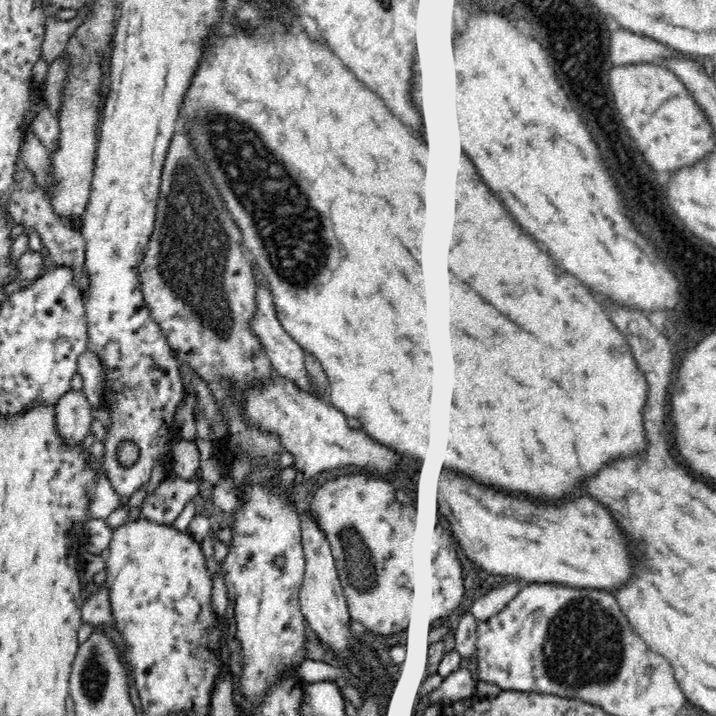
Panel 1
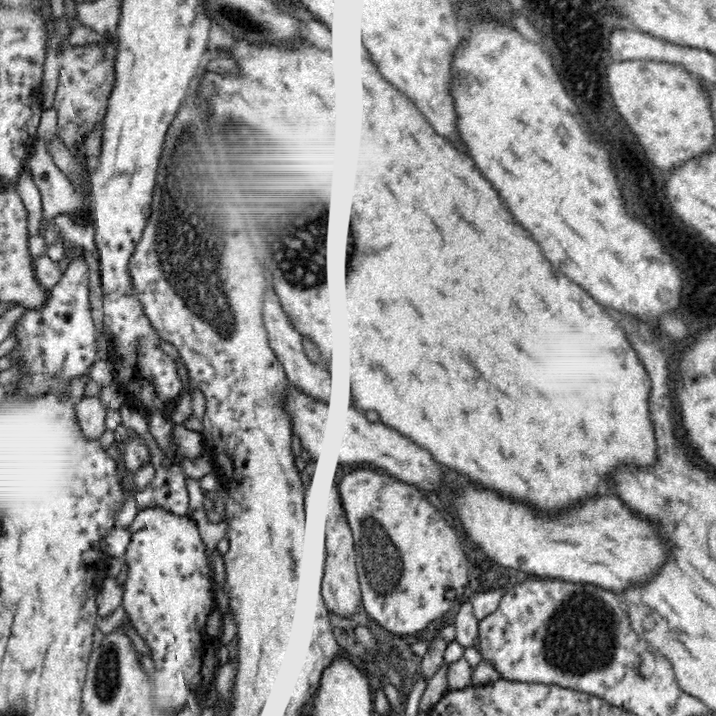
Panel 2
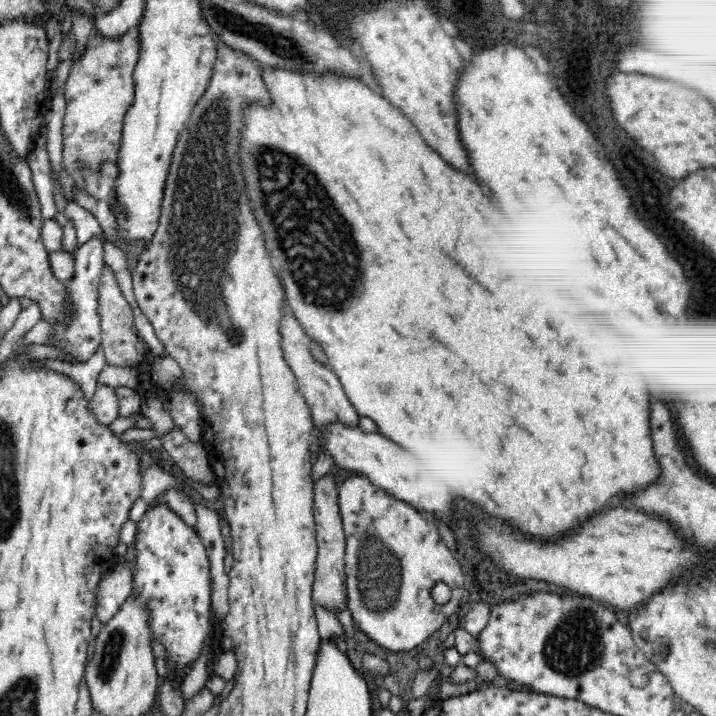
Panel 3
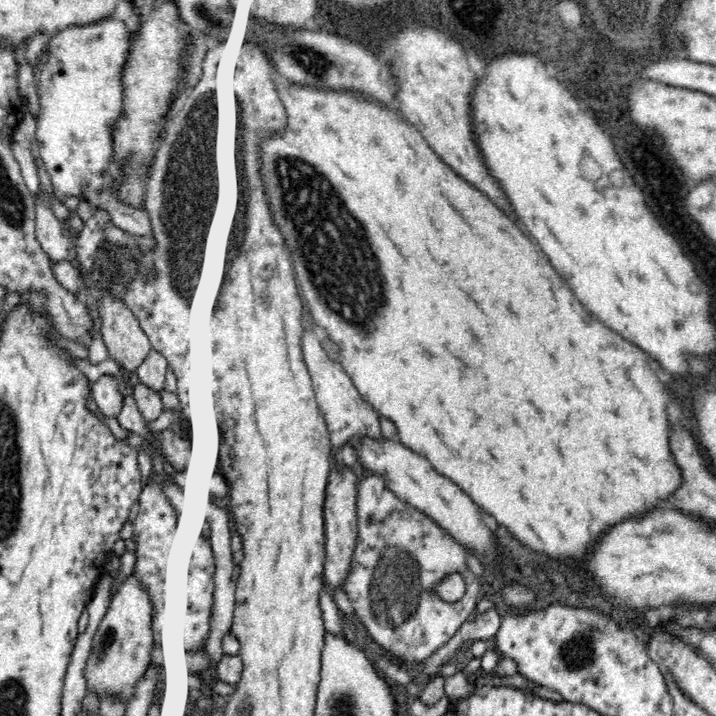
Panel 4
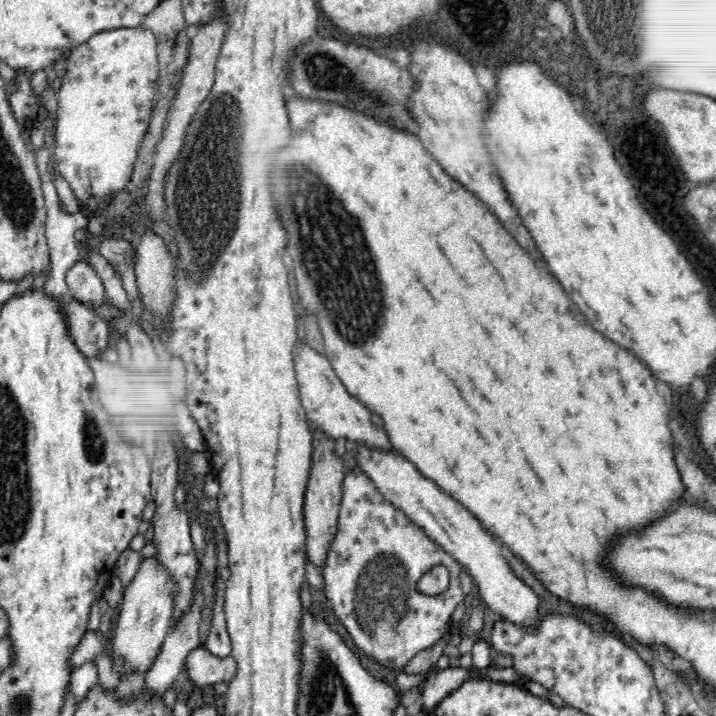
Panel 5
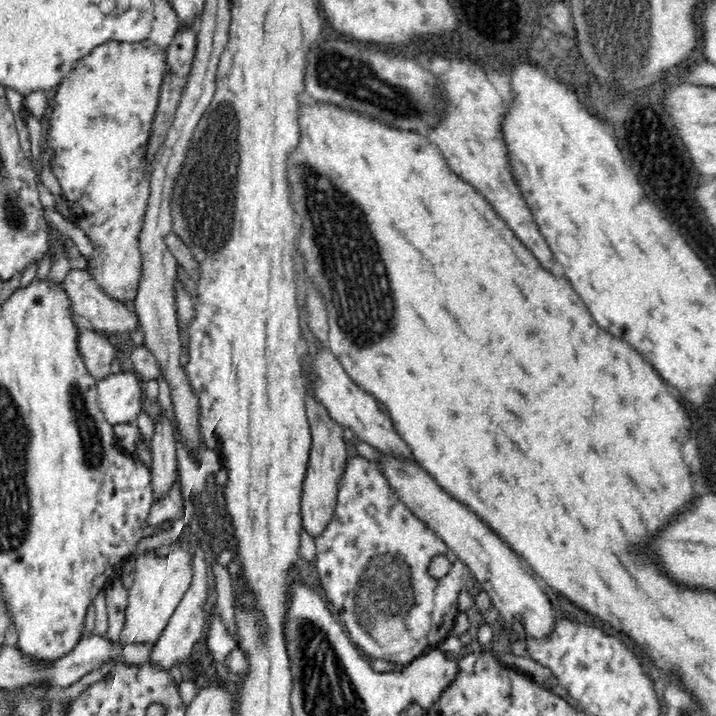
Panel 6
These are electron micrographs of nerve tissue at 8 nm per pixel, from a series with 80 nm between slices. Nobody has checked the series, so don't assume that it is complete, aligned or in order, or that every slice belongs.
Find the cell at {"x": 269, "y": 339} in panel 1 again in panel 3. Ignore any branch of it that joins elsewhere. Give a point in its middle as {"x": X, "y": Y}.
{"x": 318, "y": 384}

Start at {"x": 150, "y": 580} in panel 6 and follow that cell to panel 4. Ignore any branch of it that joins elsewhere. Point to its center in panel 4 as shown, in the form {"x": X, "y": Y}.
{"x": 120, "y": 654}

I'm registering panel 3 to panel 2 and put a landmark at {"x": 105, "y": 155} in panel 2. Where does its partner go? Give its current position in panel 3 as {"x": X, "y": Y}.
{"x": 117, "y": 165}

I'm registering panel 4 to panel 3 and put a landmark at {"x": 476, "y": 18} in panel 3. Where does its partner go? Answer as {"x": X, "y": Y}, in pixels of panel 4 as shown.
{"x": 478, "y": 18}

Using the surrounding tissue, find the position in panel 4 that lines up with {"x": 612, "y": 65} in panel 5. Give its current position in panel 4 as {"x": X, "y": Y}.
{"x": 620, "y": 66}

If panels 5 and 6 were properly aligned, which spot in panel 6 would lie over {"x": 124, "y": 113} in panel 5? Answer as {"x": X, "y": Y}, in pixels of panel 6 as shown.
{"x": 122, "y": 122}

